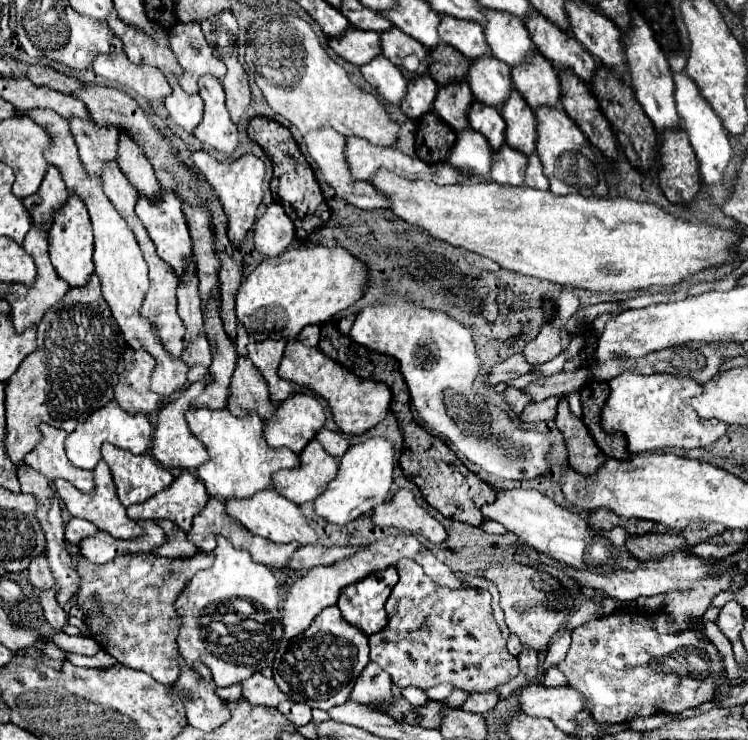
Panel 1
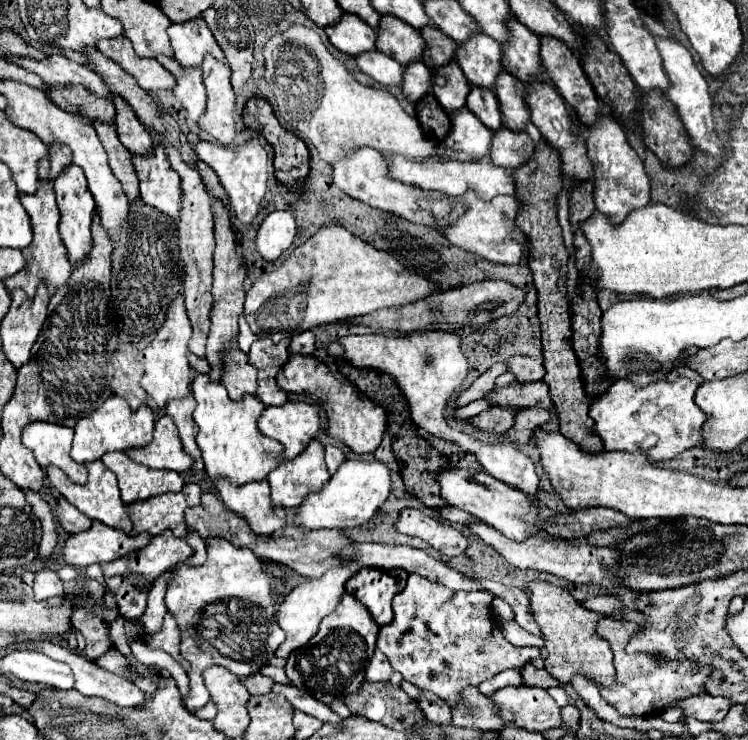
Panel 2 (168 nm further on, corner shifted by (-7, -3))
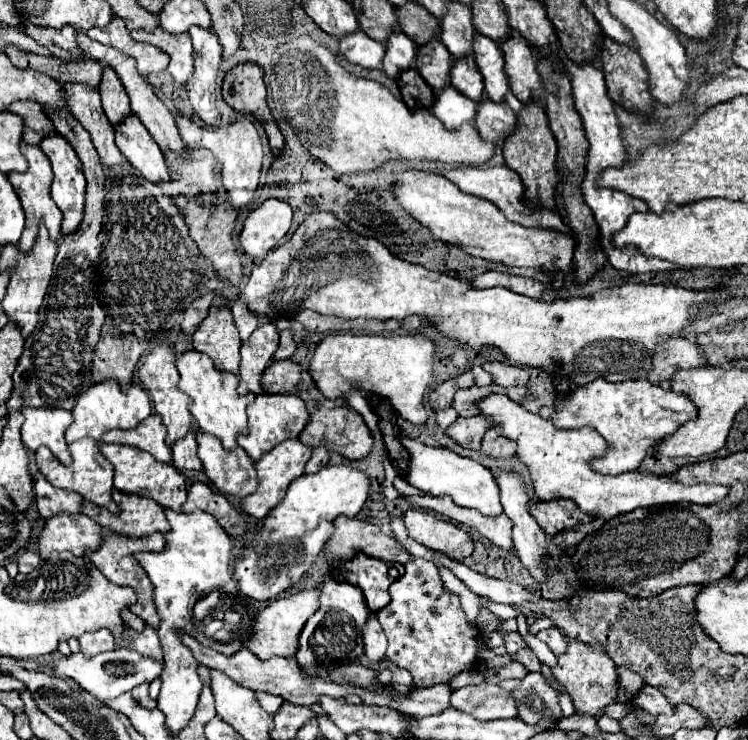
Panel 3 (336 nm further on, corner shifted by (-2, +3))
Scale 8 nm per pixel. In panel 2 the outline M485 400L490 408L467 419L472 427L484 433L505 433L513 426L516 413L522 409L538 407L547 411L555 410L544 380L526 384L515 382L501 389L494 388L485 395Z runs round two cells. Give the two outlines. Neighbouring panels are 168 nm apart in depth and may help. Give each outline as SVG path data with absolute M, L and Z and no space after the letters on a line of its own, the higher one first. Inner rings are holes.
M544 380L526 384L515 382L501 389L494 388L485 395L485 400L492 407L512 408L517 412L532 407L543 408L547 411L555 410L548 385L544 383Z
M490 406L475 417L467 419L467 422L484 433L505 433L513 426L516 413L517 411L512 408Z

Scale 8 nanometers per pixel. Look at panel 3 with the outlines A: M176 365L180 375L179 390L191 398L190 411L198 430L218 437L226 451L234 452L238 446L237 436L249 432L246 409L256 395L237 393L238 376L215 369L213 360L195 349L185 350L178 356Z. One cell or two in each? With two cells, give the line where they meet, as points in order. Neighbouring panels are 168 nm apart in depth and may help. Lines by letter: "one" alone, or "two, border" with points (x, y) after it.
A: one

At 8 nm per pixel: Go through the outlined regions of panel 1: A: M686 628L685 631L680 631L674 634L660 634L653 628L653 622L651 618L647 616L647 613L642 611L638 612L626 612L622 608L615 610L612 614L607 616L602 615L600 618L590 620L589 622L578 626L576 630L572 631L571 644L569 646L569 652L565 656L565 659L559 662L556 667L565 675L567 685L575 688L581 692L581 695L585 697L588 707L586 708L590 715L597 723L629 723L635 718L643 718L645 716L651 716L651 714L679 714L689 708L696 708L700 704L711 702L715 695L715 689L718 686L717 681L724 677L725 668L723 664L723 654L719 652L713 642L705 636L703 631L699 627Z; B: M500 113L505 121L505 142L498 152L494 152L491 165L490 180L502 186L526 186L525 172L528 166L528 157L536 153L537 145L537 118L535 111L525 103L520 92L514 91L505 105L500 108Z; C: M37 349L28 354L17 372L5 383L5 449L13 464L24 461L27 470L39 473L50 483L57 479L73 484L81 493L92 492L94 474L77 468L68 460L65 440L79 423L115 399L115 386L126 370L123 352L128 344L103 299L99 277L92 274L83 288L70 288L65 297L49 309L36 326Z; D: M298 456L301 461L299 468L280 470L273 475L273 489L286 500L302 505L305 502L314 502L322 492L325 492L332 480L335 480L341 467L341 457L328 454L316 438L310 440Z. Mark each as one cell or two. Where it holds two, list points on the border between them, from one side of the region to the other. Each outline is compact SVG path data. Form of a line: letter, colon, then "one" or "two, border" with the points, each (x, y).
A: one
B: two, border (506, 142), (510, 147), (517, 149), (527, 157)
C: two, border (67, 433), (59, 427), (43, 422), (38, 427), (41, 439), (24, 456), (24, 460)
D: one

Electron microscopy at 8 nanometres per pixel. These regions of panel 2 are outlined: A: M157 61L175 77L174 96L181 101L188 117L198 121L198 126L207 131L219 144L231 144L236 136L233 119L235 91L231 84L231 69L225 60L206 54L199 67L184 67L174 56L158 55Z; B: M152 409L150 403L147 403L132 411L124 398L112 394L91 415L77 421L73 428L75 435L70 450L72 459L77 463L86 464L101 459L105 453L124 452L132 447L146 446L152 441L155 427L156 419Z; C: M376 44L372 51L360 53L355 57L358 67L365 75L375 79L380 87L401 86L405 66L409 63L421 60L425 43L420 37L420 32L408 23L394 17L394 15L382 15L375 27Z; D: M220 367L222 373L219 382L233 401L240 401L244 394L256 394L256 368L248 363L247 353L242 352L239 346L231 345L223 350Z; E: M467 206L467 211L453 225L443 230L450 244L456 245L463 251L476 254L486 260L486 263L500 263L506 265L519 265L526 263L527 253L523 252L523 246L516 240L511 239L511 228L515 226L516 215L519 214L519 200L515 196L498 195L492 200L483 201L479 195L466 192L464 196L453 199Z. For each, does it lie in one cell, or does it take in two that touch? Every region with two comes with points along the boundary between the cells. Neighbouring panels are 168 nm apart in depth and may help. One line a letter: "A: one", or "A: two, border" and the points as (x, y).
A: two, border (199, 65), (202, 72), (206, 99), (205, 109), (198, 120)
B: one
C: two, border (375, 47), (389, 56), (404, 66)
D: one
E: one

